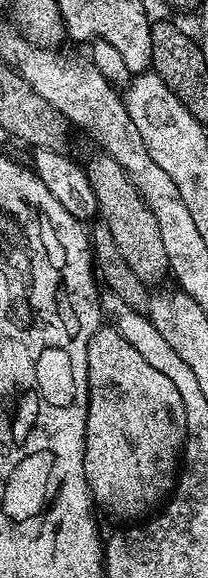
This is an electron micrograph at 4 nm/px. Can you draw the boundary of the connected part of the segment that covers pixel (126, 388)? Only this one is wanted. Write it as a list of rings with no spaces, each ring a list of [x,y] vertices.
[[[111,324],[102,325],[95,336],[91,336],[87,348],[87,380],[89,399],[83,472],[89,494],[100,513],[102,510],[113,518],[122,518],[125,524],[144,519],[152,515],[175,489],[179,459],[185,448],[187,416],[183,412],[183,400],[179,400],[175,384],[171,384],[163,372],[151,368],[151,364],[147,364],[147,360],[143,360],[143,356],[139,356],[139,352],[135,352],[135,348],[131,348],[131,344],[127,344],[127,340],[123,340],[121,333]]]

